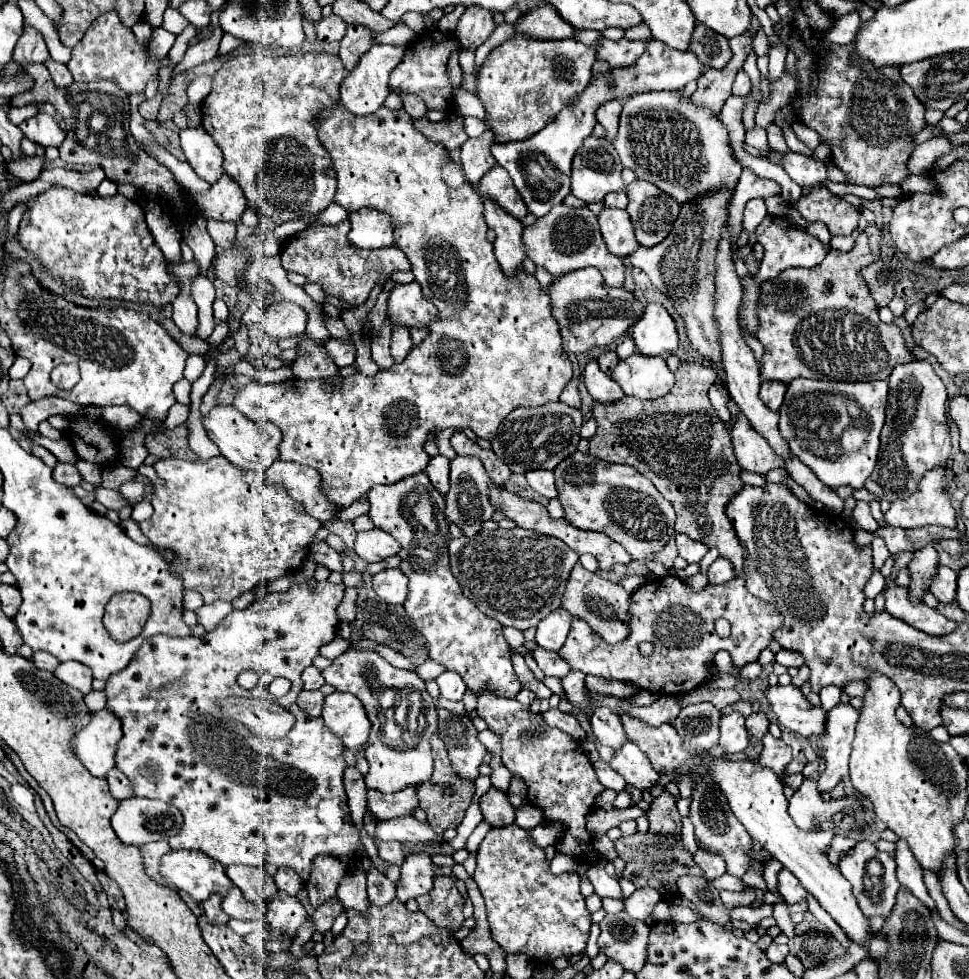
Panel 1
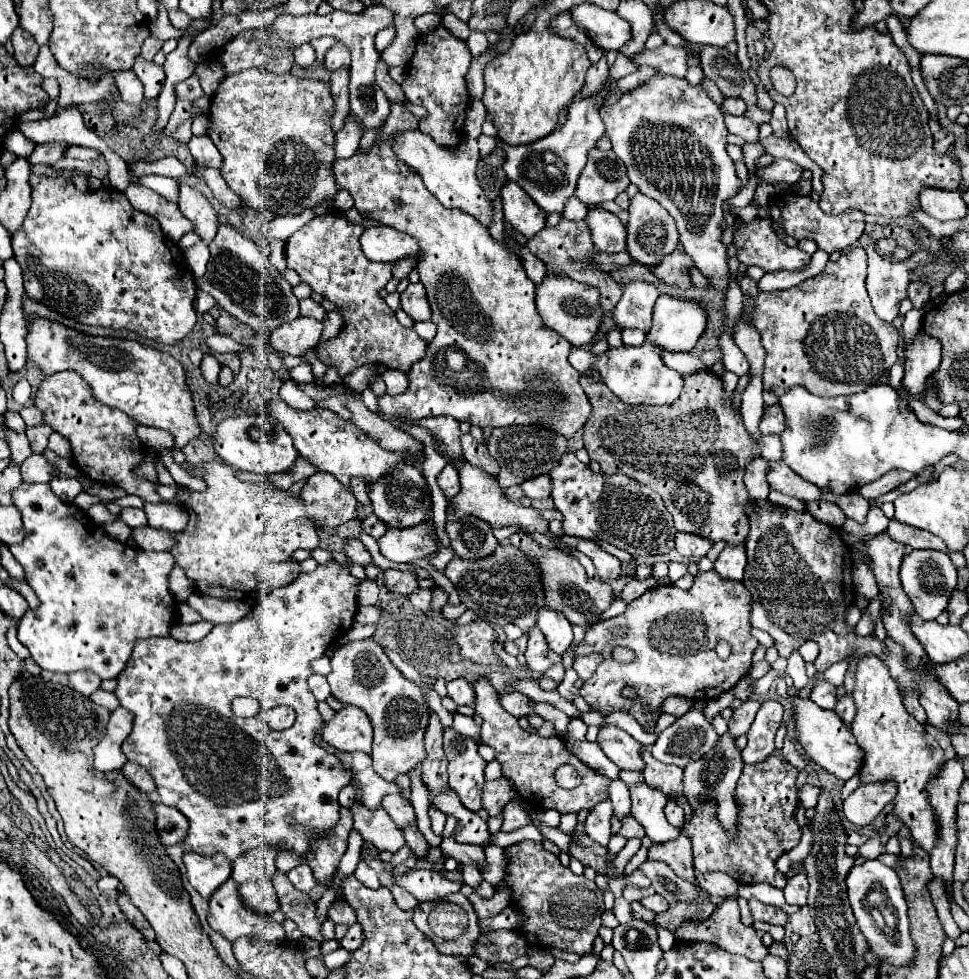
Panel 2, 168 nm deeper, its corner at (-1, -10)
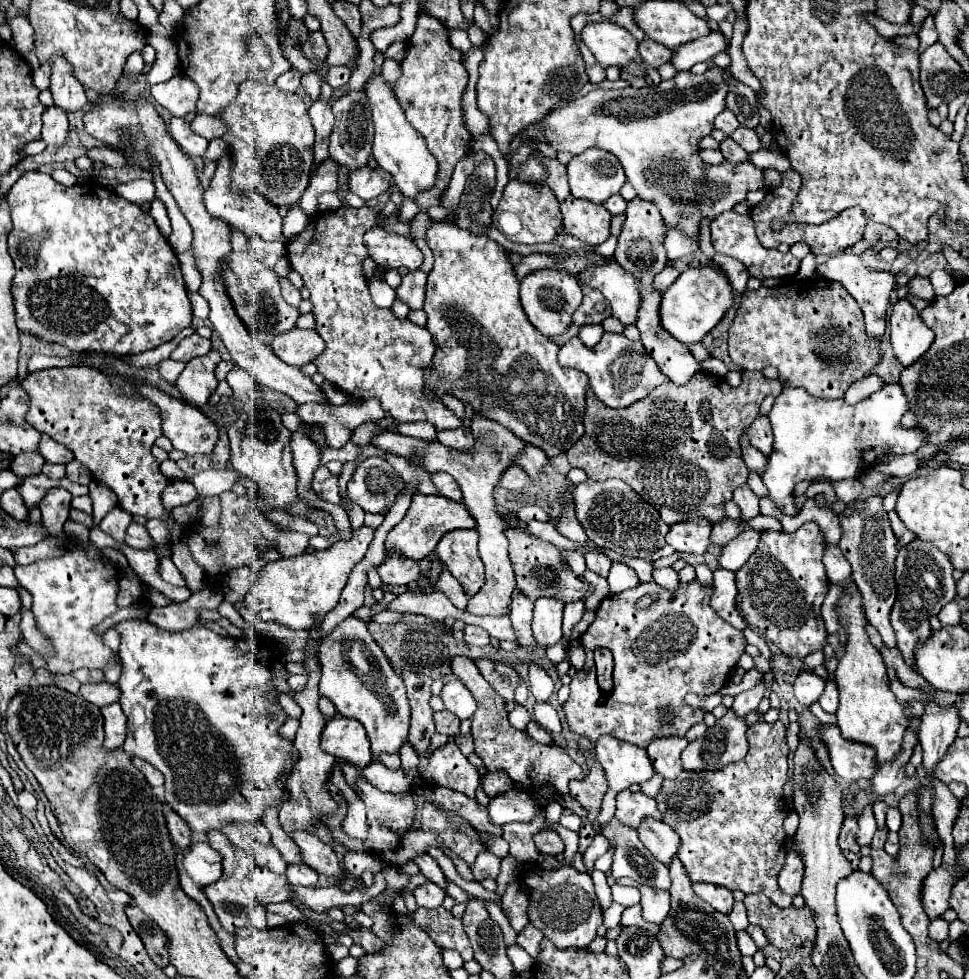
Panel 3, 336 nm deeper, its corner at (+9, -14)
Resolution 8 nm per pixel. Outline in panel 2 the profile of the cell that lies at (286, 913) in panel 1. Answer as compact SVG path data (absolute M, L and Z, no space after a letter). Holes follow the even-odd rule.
M276 871L276 881L274 881L274 889L278 895L278 903L280 903L280 911L286 915L286 919L292 919L303 935L319 943L325 941L321 927L322 923L316 921L314 913L316 913L316 903L308 897L308 893L296 891L284 873Z

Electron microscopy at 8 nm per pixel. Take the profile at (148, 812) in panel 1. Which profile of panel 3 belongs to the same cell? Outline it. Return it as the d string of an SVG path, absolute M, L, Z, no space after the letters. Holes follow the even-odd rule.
M174 811L166 813L166 821L170 827L170 837L172 837L174 845L180 849L188 849L192 845L192 831L190 831L188 823L180 815L176 815Z

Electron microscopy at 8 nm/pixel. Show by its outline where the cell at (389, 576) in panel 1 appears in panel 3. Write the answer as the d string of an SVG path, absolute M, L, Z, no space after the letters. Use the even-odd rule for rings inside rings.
M388 549L382 565L378 565L376 569L384 585L408 585L410 581L416 581L420 577L420 567L416 561L406 559L398 553L390 553Z

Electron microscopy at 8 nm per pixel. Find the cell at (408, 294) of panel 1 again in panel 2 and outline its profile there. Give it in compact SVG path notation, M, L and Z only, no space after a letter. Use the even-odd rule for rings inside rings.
M410 283L406 287L406 291L400 295L400 303L402 309L414 319L414 321L430 321L430 307L428 307L428 299L424 295L424 287L420 287L420 283Z

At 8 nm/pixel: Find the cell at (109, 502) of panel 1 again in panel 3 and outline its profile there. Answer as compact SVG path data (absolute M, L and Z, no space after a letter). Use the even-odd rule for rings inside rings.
M132 523L126 531L126 539L124 539L130 547L134 549L152 549L154 547L154 541L148 533L148 529L144 525L138 525L138 523Z

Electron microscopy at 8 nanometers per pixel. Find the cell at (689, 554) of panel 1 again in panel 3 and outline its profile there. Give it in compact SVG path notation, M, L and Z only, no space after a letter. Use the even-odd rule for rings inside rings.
M696 517L670 525L666 543L680 553L704 555L710 545L710 533L712 533L712 523L706 517Z

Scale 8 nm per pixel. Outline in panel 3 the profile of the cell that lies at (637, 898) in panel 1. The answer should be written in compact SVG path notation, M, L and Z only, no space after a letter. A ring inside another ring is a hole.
M638 887L642 893L642 917L652 923L662 923L670 911L670 891L658 891L654 887Z

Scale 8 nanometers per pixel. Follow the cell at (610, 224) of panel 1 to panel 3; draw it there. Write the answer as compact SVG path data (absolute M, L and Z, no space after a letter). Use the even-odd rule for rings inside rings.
M568 195L560 203L560 211L564 217L564 227L572 237L590 245L600 245L608 239L612 215L604 205L590 203L586 199L574 199Z

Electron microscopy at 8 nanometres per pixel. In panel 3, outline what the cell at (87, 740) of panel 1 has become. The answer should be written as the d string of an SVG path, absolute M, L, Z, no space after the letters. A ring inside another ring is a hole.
M110 703L108 707L102 707L104 715L104 731L106 731L106 749L118 749L122 747L126 739L126 715L122 713L120 703Z

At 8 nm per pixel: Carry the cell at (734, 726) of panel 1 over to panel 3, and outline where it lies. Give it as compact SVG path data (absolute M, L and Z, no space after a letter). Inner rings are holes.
M758 683L758 685L754 685L752 689L738 693L738 695L734 697L734 705L732 705L732 709L736 711L736 715L742 715L742 717L744 717L744 715L748 715L750 711L754 711L754 709L758 707L760 699L764 697L764 691L766 691L766 685L764 685L764 683Z

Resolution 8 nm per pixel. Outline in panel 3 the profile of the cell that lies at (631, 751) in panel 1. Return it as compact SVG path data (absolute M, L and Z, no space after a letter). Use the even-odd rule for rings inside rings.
M644 819L642 825L638 827L640 839L642 843L650 849L650 853L664 863L666 867L672 863L672 859L678 855L678 847L680 847L680 837L678 833L668 827L662 821L654 821L654 819Z

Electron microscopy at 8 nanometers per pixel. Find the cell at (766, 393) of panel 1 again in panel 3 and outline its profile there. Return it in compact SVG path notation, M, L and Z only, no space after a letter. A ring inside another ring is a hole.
M758 417L748 427L748 437L752 441L752 447L756 447L764 455L770 455L770 451L772 451L772 431L770 431L768 417Z

